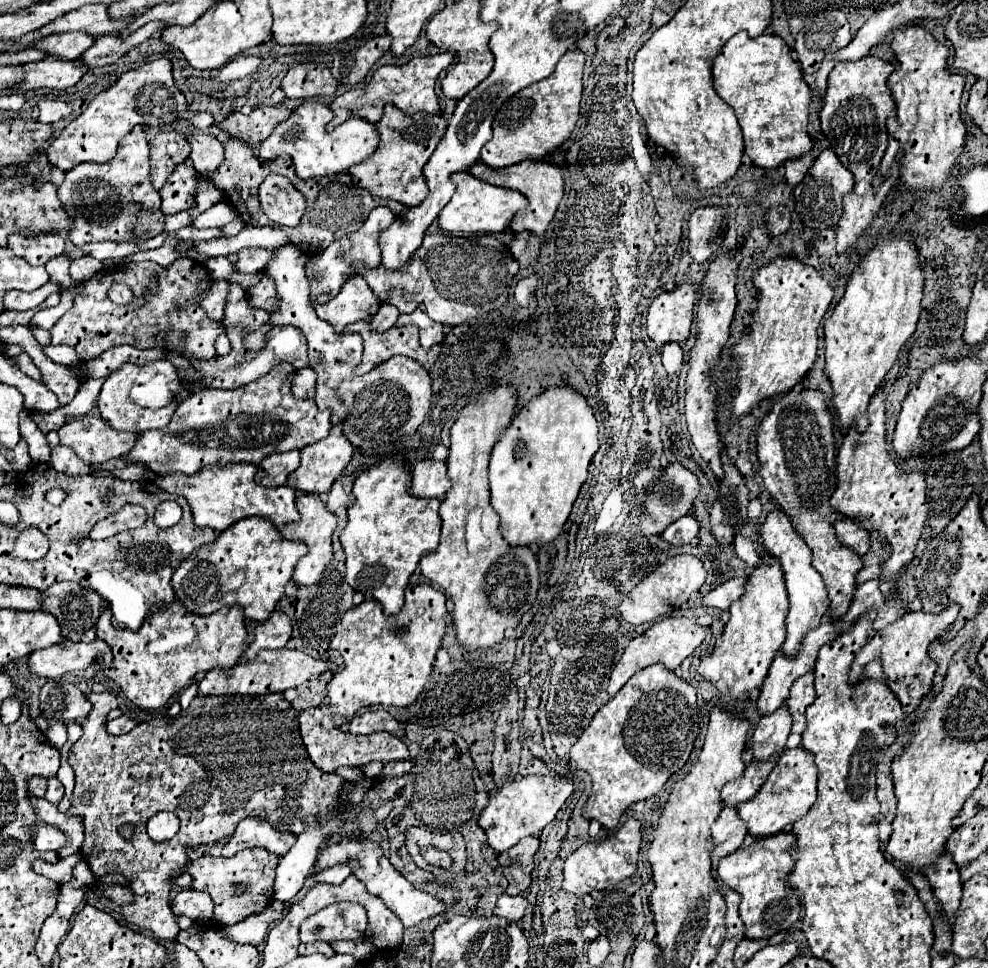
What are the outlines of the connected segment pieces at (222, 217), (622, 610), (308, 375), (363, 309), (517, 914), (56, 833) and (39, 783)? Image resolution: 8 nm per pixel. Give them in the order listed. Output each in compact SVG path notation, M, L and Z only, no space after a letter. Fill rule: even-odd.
M219 202L213 208L209 208L207 212L203 212L201 216L197 216L191 226L193 228L223 228L235 216L237 216L235 210L227 202Z
M681 554L665 560L655 572L651 572L641 584L637 584L619 604L619 614L623 620L629 624L647 624L655 622L663 616L667 616L671 610L679 608L683 602L689 600L691 592L699 590L705 582L705 568L697 556L691 554Z
M303 368L303 370L295 372L291 392L301 400L313 398L315 396L315 372L311 368Z
M353 276L343 284L335 300L315 306L317 316L333 326L335 332L343 332L347 324L357 320L369 320L379 310L379 300L375 298L363 276Z
M503 894L503 896L497 900L495 914L501 916L501 918L507 918L509 922L517 922L517 920L523 918L525 908L527 908L527 900L525 900L523 896Z
M39 824L37 826L37 834L35 834L35 848L45 852L45 850L59 850L65 848L69 842L69 838L65 836L65 832L49 826L49 824Z
M31 778L29 780L29 792L37 798L43 798L45 796L45 790L47 790L47 778Z

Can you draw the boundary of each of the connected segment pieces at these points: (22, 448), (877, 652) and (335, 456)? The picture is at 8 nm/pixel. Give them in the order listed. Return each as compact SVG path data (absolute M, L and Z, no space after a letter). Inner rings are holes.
M23 438L19 440L19 444L17 444L15 450L7 452L7 456L9 456L9 460L13 462L13 468L15 468L17 474L25 474L25 472L29 470L31 458L29 458L29 452L27 452L27 442L25 442Z
M949 604L945 610L941 610L939 614L929 614L929 612L907 612L903 618L899 618L897 622L885 626L883 630L879 630L873 638L867 640L867 644L861 648L861 652L857 654L853 666L851 666L851 682L857 682L857 678L863 672L863 666L875 658L881 658L883 662L883 672L889 684L889 690L899 698L905 714L913 714L921 700L925 698L925 694L931 692L933 686L933 676L937 672L937 664L935 660L929 656L929 646L935 638L939 638L957 618L957 604Z
M335 424L327 438L301 450L301 466L289 474L287 484L301 492L327 492L349 464L351 454L353 446L345 438L341 424Z

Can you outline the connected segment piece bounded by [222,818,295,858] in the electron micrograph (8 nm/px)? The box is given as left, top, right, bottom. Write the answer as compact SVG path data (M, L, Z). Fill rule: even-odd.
M245 818L237 824L237 830L223 846L222 856L231 857L245 848L261 846L273 854L285 856L289 848L295 844L295 836L289 832L275 830L267 820L261 818Z

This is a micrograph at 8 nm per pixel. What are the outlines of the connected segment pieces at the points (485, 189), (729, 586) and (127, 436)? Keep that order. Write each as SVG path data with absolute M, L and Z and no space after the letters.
M455 172L451 176L451 180L455 182L457 190L453 194L453 198L449 200L449 204L439 212L439 226L447 232L485 232L485 234L493 234L493 232L503 232L511 218L519 212L527 208L527 198L517 192L517 190L505 190L499 186L491 186L487 182L477 180L475 176L471 176L469 172Z
M733 578L729 582L721 584L719 588L711 590L707 596L703 596L701 604L709 606L709 608L717 608L717 610L727 610L745 592L745 582L747 582L747 578Z
M91 414L67 422L57 430L57 434L61 444L73 448L85 464L101 464L119 458L127 454L139 438L135 432L117 432L103 418Z

